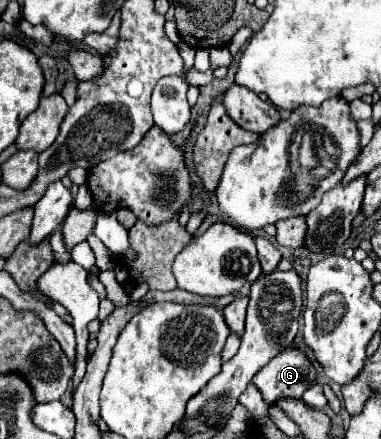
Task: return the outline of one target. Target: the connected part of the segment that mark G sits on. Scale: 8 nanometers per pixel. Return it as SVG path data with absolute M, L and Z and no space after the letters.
M288 347L278 357L274 357L270 365L256 373L252 383L262 393L262 399L268 405L274 405L278 399L302 397L302 393L314 385L314 379L316 369L306 359L306 355L294 347Z

